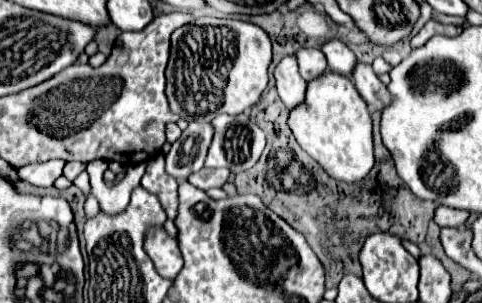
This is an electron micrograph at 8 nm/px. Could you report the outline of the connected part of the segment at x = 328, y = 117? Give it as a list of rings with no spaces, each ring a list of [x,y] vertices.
[[[327,70],[319,80],[309,82],[305,102],[291,110],[289,128],[299,146],[335,180],[361,182],[375,166],[371,114],[349,78]]]

